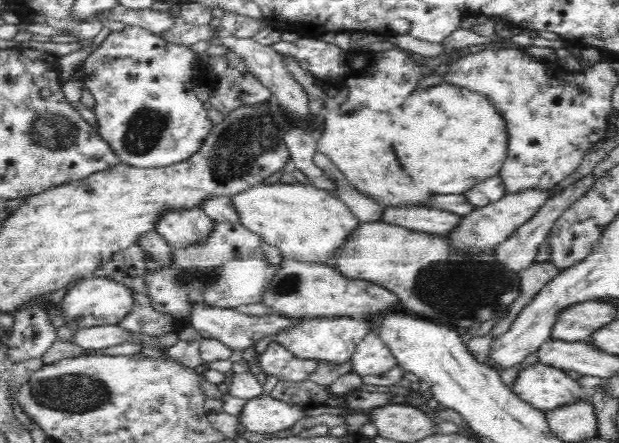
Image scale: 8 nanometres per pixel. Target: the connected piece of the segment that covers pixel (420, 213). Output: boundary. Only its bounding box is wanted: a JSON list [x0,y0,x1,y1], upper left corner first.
[382,205,465,235]

